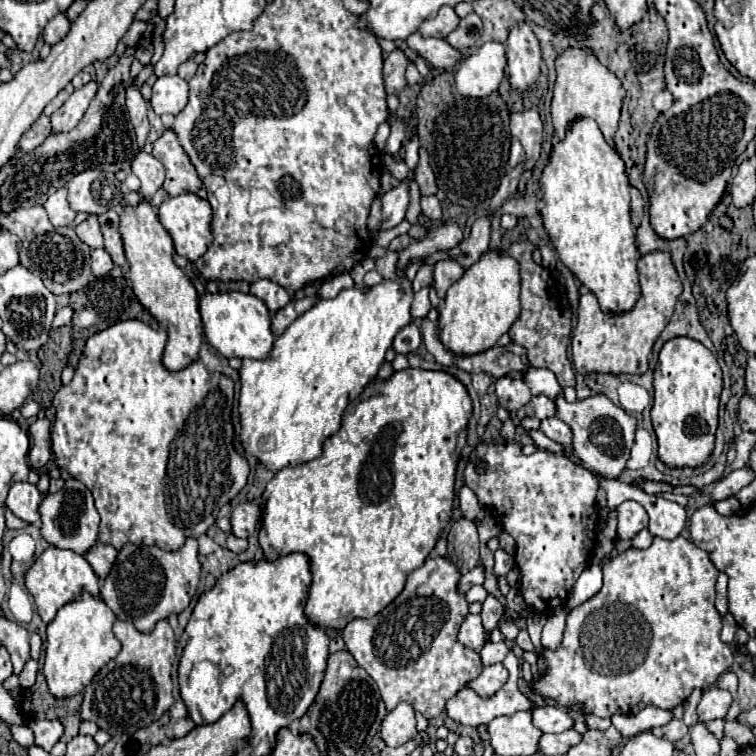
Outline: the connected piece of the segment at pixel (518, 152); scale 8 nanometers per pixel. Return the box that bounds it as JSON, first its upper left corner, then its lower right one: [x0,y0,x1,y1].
[509,140,525,168]

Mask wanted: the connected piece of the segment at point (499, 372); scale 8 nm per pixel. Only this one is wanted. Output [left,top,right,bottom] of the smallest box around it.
[455,342,531,378]

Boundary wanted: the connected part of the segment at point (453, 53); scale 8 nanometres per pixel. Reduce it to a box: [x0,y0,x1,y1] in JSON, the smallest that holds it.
[403,32,459,68]

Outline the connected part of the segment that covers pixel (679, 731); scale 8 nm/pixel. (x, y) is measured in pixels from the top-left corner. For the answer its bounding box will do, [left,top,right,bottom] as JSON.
[653,718,689,744]

